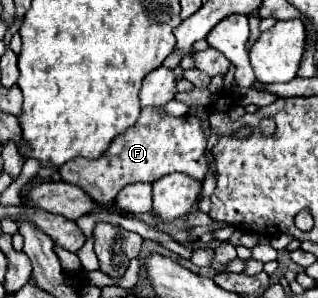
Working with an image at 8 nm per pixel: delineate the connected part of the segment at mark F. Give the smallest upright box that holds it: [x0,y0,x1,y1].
[60,108,208,204]

